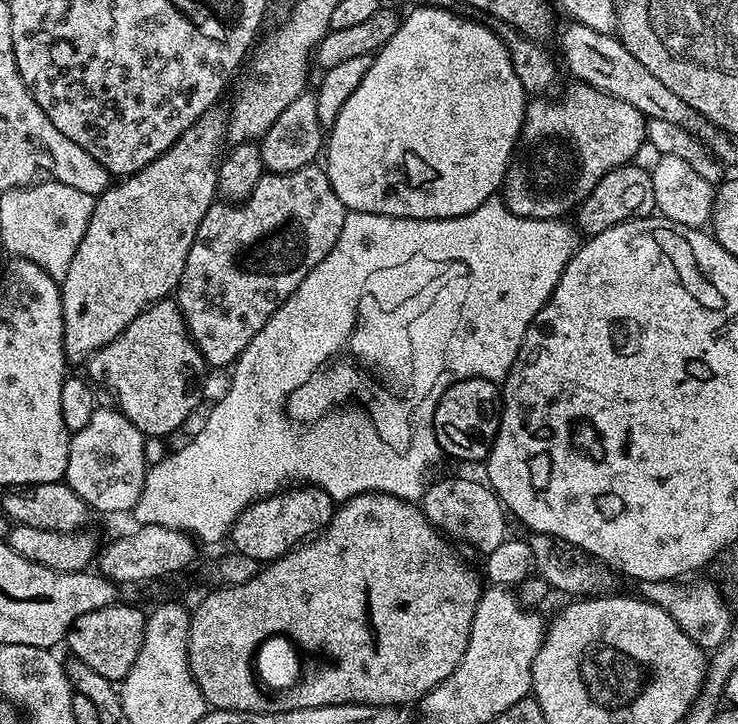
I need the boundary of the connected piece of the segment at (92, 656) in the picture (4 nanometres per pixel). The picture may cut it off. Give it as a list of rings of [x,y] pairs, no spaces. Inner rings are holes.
[[[117,602],[106,606],[102,610],[90,610],[90,614],[82,614],[82,618],[78,618],[72,623],[66,637],[66,645],[73,657],[82,662],[86,662],[86,666],[90,666],[90,670],[98,670],[98,674],[102,674],[102,678],[113,682],[119,682],[130,670],[130,666],[134,666],[134,658],[138,658],[138,650],[142,650],[142,638],[144,637],[145,613],[139,612],[136,608],[131,608],[125,602]]]

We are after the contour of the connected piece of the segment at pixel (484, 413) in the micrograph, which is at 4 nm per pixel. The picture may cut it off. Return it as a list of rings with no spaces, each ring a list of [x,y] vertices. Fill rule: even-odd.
[[[470,378],[450,385],[434,410],[432,429],[441,453],[456,460],[487,461],[500,429],[501,407],[502,392],[497,381]]]

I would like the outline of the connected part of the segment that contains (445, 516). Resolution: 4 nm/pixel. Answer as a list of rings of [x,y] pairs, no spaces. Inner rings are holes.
[[[442,478],[434,483],[431,481],[421,496],[420,507],[437,531],[451,539],[468,542],[481,555],[487,556],[494,552],[508,538],[507,511],[496,493],[483,481],[476,482],[468,478]]]

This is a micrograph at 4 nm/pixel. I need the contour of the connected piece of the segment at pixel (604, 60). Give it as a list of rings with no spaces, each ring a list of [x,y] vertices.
[[[568,22],[564,28],[564,33],[560,36],[560,52],[564,55],[569,70],[576,75],[573,77],[577,81],[602,90],[607,96],[622,98],[622,102],[630,102],[630,106],[637,108],[648,120],[674,122],[686,129],[691,129],[692,123],[698,120],[698,113],[695,109],[691,108],[682,98],[678,98],[678,94],[674,94],[674,90],[669,90],[663,82],[658,82],[658,78],[654,78],[654,74],[650,74],[650,70],[646,70],[646,66],[642,66],[642,62],[638,62],[638,58],[634,58],[634,54],[630,54],[630,50],[626,50],[623,42],[613,33],[590,30],[590,26],[585,24]]]

